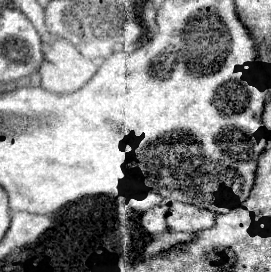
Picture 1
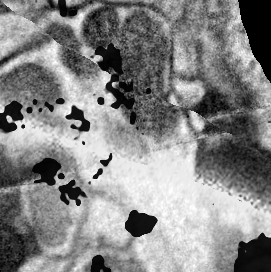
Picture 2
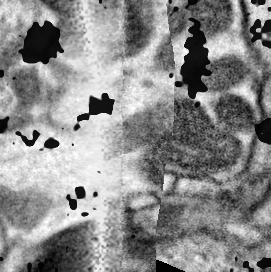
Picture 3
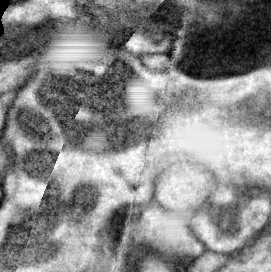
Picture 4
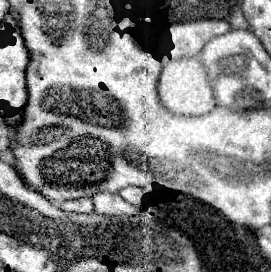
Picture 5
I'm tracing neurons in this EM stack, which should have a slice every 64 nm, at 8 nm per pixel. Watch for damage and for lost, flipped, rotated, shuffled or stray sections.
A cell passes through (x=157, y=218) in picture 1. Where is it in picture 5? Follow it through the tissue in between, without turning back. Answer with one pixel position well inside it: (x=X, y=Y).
(x=111, y=205)

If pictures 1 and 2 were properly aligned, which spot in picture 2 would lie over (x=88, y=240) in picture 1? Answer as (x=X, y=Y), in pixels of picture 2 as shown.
(x=247, y=166)

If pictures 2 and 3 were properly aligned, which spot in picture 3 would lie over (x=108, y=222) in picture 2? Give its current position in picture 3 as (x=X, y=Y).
(x=74, y=101)

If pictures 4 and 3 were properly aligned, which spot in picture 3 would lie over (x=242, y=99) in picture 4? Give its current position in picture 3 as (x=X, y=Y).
(x=48, y=210)

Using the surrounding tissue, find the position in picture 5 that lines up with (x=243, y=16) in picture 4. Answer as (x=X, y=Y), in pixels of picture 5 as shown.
(x=201, y=263)

